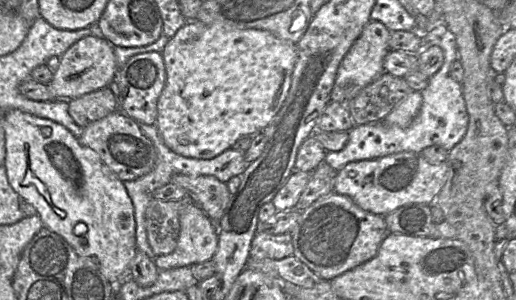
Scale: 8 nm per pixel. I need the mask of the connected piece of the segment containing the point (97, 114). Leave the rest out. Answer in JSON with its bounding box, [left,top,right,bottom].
[68,87,117,128]

